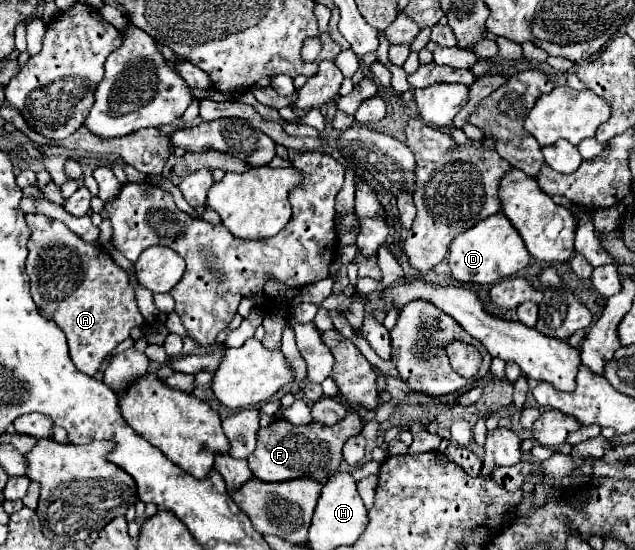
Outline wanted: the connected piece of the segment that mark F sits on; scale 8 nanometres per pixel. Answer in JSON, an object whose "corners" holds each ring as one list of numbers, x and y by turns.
{"corners":[[348,412,334,426,324,426,318,422,312,422,308,426,296,426,286,420,274,420,270,426,258,430,258,446,248,456,248,466,252,474,264,482,282,482,282,480,312,476,324,484,328,476,334,474,342,462,344,442,350,436,360,434,360,430,362,430,362,422,360,416,354,412]]}

